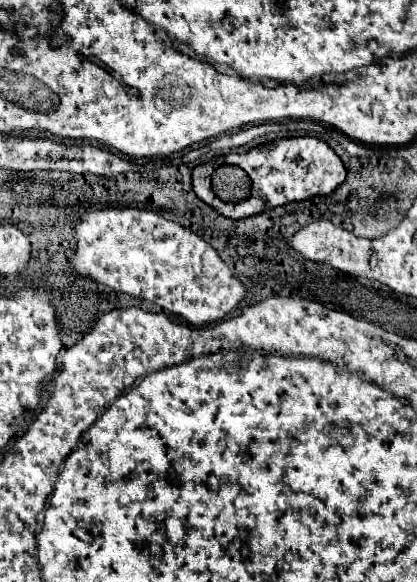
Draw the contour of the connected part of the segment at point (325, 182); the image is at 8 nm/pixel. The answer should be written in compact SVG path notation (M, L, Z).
M304 136L304 138L282 138L274 140L264 146L256 146L256 150L250 150L243 154L229 154L226 164L236 165L248 176L246 184L240 188L246 188L242 194L214 194L210 174L219 167L216 162L200 164L192 170L192 186L196 196L206 202L212 208L212 200L222 200L228 204L224 208L224 216L232 220L242 220L266 210L272 210L276 206L284 206L290 202L300 202L312 196L324 196L332 194L336 186L340 186L346 180L346 168L342 160L336 156L336 152L320 138Z

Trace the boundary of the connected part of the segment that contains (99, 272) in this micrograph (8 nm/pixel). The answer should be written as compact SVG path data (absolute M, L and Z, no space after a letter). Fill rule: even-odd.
M92 210L76 224L76 256L72 268L84 276L94 278L114 290L126 292L134 298L144 298L158 304L172 314L186 318L192 326L210 326L230 314L246 296L246 288L232 276L228 266L220 260L216 250L194 232L176 222L146 210Z

